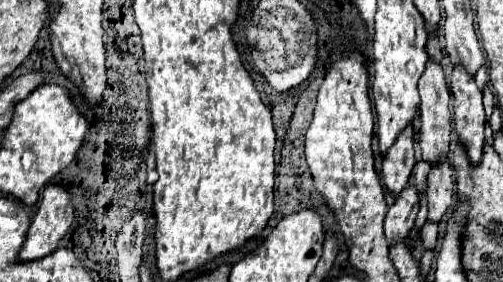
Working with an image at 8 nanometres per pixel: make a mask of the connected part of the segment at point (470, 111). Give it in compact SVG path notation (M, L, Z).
M454 67L452 73L452 107L454 107L454 129L458 141L464 145L472 165L478 165L484 149L484 107L482 91L464 67Z

